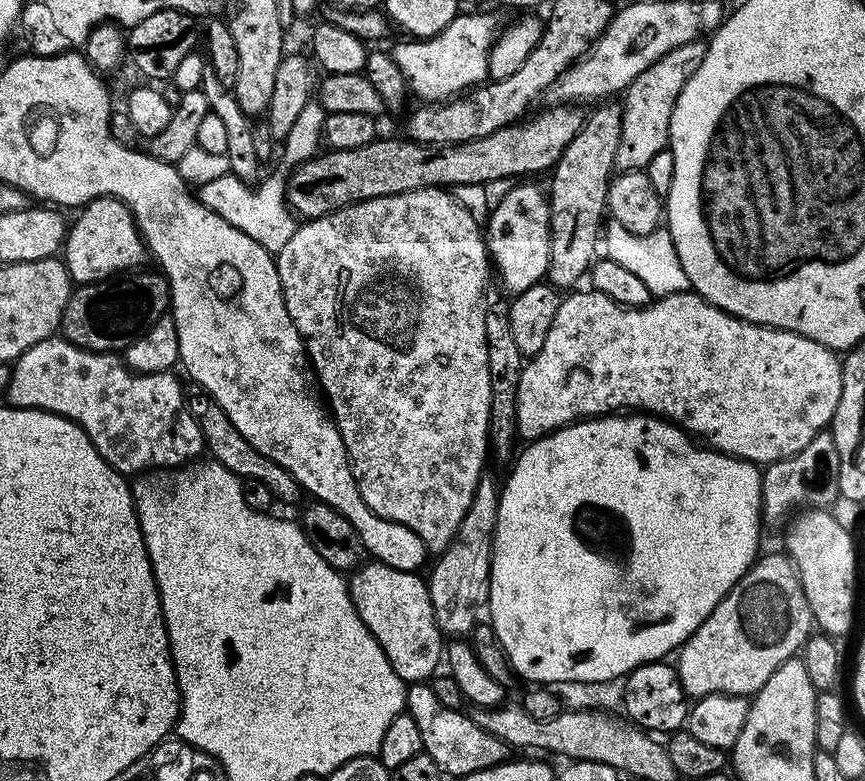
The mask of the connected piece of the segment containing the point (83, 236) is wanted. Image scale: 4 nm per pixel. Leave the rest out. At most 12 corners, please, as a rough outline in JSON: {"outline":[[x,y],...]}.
{"outline":[[94,199],[69,227],[62,259],[77,285],[146,258],[129,208]]}

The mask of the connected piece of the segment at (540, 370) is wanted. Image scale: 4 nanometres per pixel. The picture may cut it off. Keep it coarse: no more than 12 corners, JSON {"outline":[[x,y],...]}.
{"outline":[[695,290],[561,299],[516,435],[643,410],[767,466],[842,398],[825,344]]}

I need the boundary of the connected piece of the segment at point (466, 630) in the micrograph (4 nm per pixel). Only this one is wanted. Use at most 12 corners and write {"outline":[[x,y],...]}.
{"outline":[[501,485],[474,502],[426,578],[441,633],[464,638],[488,606]]}

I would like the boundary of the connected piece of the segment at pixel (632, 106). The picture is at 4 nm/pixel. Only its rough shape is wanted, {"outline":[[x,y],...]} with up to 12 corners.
{"outline":[[703,39],[662,54],[622,96],[616,168],[647,169],[669,147],[678,94]]}

